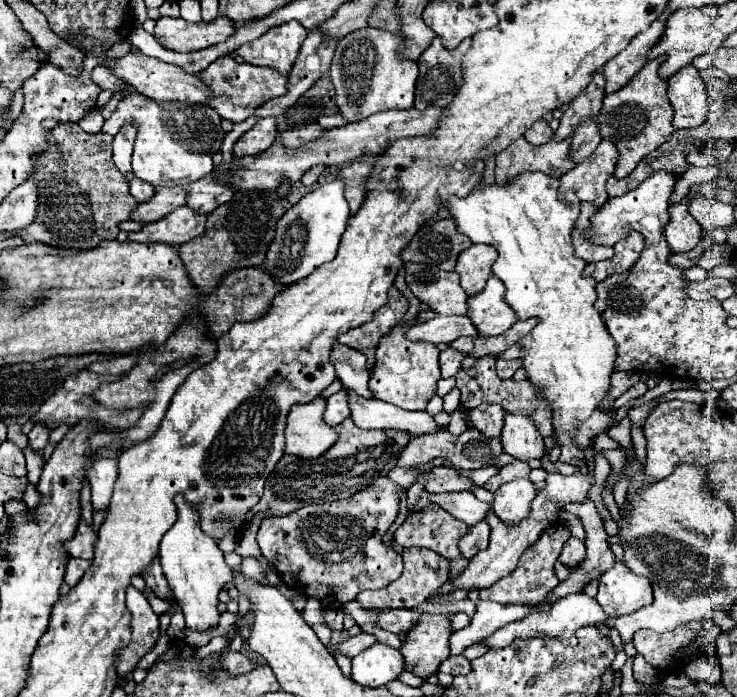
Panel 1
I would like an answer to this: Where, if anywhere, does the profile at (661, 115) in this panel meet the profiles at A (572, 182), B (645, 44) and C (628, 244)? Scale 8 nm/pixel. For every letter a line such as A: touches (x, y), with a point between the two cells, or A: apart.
A: touches (616, 151)
B: touches (628, 80)
C: apart

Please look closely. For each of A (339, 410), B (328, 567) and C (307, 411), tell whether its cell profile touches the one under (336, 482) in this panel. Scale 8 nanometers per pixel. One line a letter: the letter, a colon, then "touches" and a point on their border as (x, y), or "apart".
A: touches (342, 422)
B: touches (326, 501)
C: touches (320, 454)

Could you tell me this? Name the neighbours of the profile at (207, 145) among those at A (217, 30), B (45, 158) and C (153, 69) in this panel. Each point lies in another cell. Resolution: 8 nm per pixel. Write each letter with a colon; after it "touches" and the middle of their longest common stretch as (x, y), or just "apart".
A: apart
B: touches (107, 133)
C: touches (161, 102)

